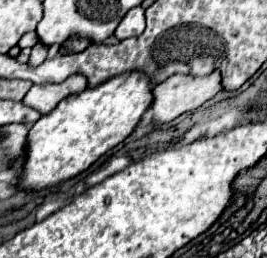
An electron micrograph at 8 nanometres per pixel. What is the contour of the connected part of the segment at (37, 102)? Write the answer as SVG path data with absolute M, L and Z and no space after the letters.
M74 74L70 78L66 78L60 84L34 84L28 94L24 96L24 104L38 110L40 114L48 114L52 112L64 98L78 94L82 90L86 90L88 82L86 76L82 74Z

